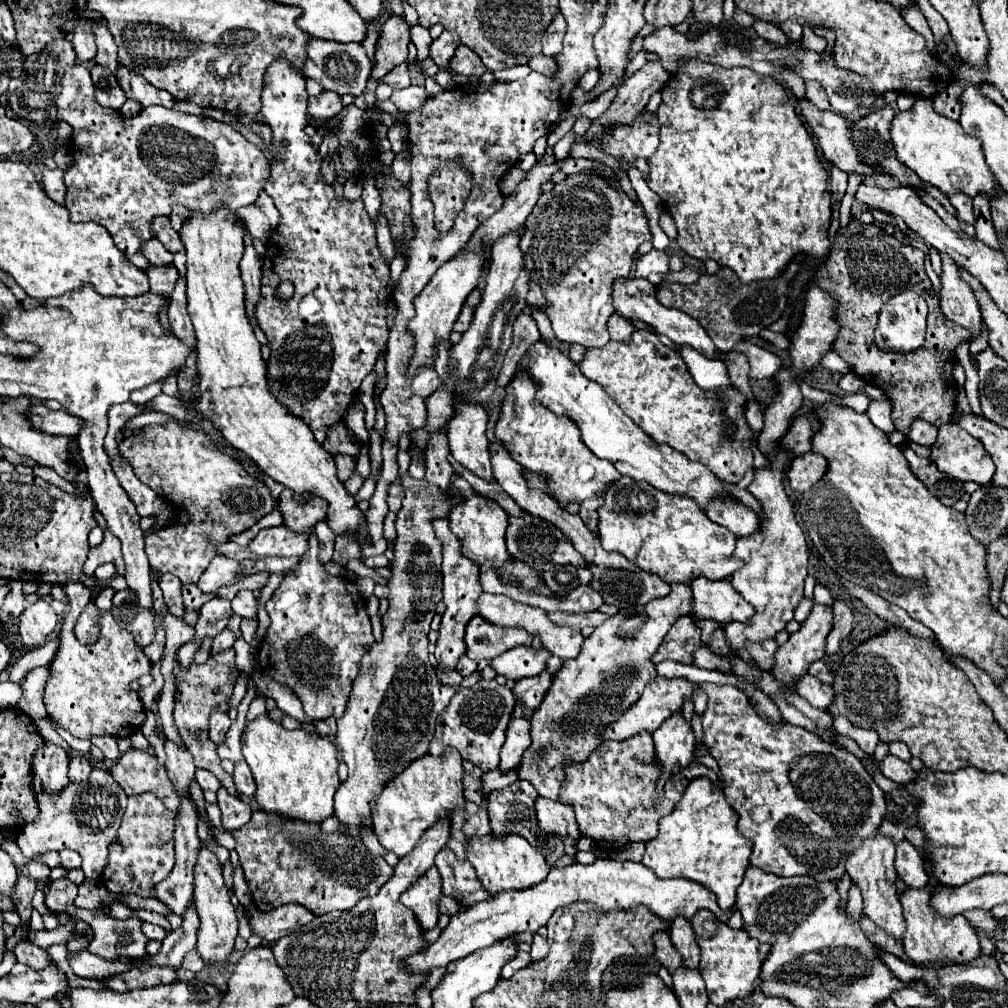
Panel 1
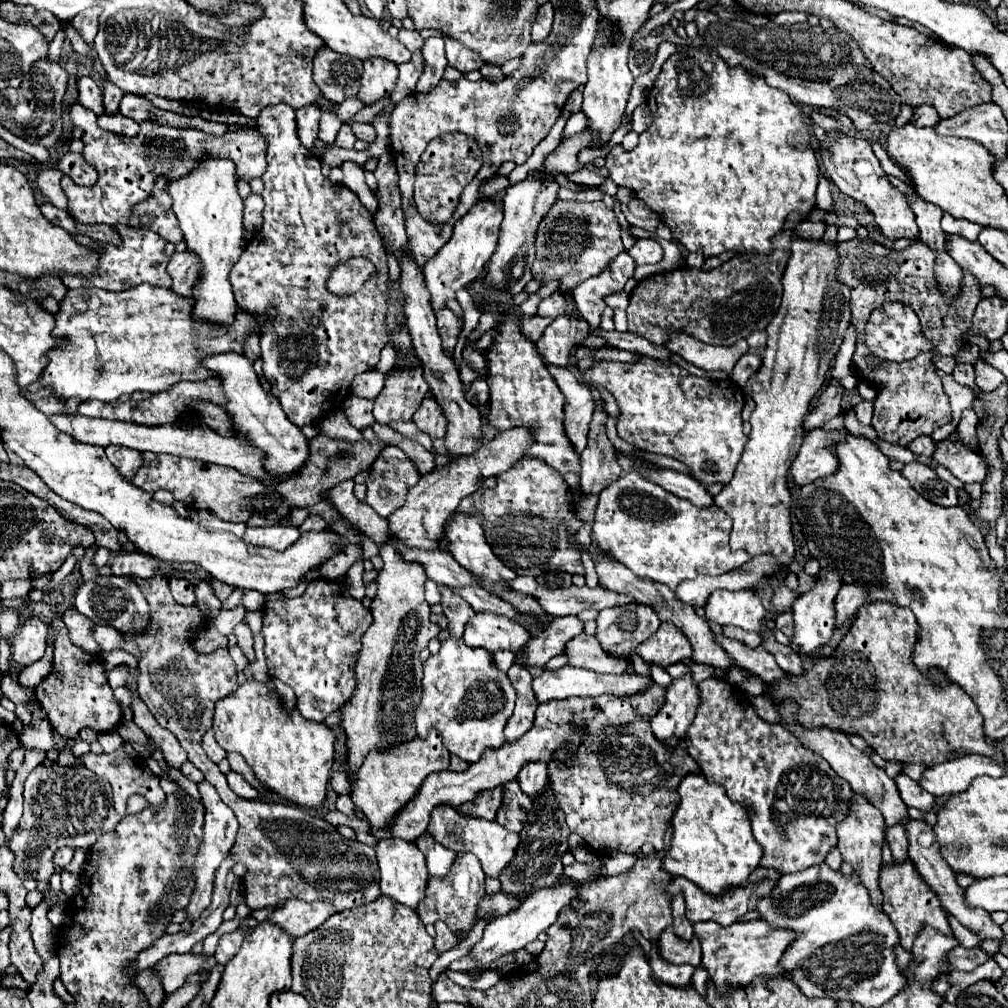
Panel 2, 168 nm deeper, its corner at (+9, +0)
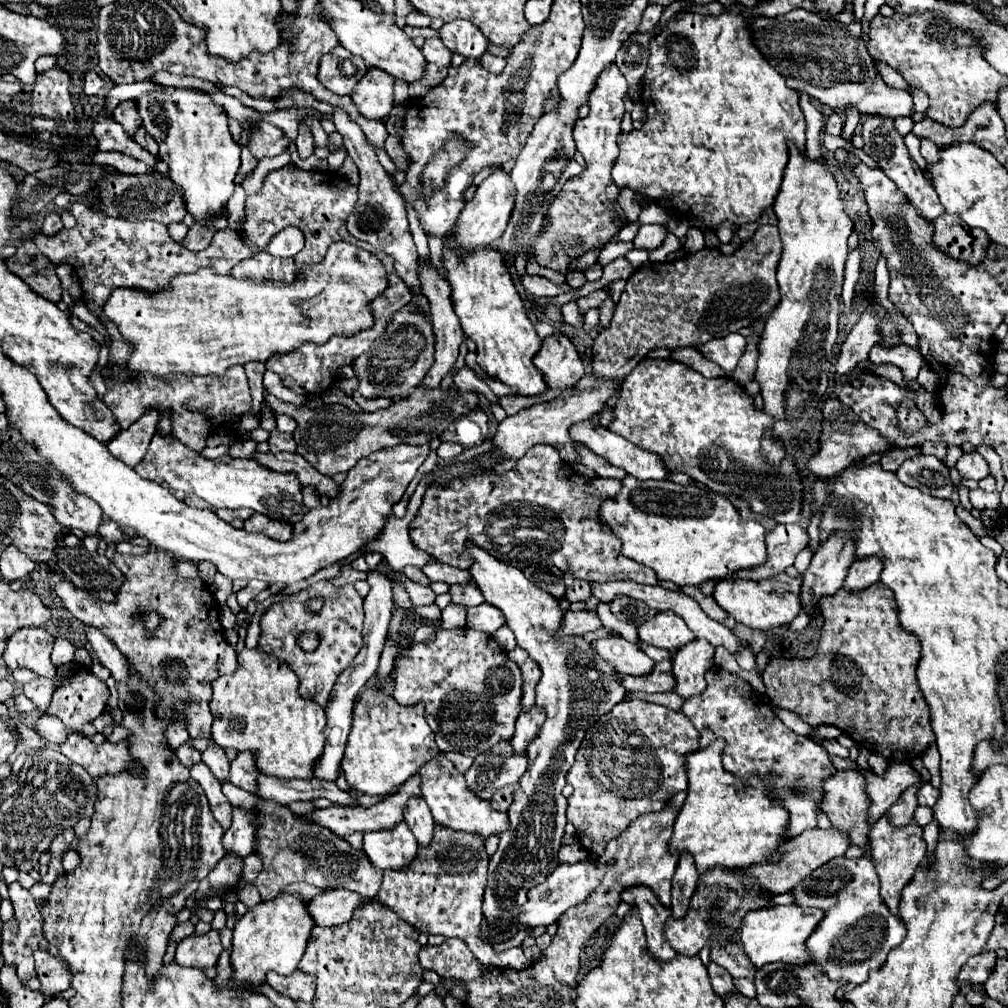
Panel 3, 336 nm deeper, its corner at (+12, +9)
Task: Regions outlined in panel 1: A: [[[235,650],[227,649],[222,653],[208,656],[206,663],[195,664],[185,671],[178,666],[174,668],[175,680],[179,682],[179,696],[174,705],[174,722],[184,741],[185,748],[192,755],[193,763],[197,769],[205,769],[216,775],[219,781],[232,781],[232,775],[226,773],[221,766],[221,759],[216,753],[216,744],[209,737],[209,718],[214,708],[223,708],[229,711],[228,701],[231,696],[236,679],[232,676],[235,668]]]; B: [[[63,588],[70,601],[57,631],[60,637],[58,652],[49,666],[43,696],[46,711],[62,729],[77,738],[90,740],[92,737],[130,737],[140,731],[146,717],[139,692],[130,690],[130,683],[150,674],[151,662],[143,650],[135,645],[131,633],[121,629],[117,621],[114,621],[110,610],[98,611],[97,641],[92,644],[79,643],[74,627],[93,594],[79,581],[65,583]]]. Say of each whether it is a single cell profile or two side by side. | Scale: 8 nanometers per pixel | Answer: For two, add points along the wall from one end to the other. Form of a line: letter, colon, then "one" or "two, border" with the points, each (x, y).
A: one
B: one

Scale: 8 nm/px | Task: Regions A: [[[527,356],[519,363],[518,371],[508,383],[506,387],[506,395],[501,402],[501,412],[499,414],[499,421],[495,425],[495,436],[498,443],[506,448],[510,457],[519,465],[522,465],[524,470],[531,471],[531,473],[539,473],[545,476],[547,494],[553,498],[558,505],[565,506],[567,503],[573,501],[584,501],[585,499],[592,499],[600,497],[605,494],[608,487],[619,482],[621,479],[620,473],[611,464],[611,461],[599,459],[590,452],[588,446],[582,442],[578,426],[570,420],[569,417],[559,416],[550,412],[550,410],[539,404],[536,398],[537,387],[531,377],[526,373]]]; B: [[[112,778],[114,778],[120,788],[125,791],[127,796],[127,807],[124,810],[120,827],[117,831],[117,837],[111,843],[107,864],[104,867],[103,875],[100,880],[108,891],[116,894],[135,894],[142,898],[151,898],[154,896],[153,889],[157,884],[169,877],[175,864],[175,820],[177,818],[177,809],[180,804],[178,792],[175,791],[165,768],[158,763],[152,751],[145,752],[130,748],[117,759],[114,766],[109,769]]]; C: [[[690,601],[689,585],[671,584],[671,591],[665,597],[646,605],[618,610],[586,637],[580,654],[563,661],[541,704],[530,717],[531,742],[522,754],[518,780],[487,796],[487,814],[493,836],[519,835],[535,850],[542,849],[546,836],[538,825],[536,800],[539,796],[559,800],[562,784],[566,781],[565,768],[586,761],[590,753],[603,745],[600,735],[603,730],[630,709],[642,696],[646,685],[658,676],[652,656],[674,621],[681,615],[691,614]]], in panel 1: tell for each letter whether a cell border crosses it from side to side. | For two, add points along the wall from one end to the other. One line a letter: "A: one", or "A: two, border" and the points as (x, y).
A: one
B: two, border (127, 796), (152, 793), (168, 808), (176, 811)
C: two, border (518, 780), (527, 780), (539, 795)

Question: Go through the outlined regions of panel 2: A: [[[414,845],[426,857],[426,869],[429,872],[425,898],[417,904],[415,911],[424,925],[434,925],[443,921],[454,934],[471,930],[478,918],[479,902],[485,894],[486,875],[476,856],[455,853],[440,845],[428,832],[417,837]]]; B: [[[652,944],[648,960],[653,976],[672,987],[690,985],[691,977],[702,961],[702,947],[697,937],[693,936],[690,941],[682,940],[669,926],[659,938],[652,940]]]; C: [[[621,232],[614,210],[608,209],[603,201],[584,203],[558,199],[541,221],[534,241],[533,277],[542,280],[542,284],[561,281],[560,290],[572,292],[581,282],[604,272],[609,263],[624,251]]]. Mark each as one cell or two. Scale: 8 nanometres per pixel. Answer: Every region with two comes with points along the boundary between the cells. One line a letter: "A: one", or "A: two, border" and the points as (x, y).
A: two, border (456, 853), (455, 859), (446, 875), (439, 878), (433, 875), (430, 876)
B: two, border (657, 939), (658, 952), (666, 960), (674, 964), (688, 963), (696, 967)
C: one

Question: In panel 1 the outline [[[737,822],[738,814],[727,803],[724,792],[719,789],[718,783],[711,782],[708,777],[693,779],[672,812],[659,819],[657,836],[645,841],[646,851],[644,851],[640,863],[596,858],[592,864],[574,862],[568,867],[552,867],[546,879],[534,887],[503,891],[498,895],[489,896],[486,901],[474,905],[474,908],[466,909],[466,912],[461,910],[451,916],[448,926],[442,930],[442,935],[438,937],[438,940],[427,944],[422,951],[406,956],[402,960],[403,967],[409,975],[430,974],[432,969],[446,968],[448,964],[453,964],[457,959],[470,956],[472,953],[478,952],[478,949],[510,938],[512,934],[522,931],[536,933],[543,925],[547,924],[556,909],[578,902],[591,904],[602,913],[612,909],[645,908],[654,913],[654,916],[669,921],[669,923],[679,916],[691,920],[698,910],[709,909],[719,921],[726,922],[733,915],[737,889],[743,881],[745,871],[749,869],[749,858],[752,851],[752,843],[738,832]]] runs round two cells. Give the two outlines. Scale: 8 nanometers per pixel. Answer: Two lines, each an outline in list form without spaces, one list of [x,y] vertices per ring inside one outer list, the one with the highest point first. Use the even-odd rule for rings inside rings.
[[[708,777],[693,779],[672,812],[659,819],[657,836],[645,841],[646,851],[644,851],[641,863],[653,871],[658,879],[681,878],[703,885],[714,893],[722,911],[731,911],[735,908],[737,889],[743,881],[745,871],[749,869],[752,851],[752,843],[738,832],[737,822],[738,814],[727,803],[718,783],[711,782]]]
[[[596,858],[592,864],[574,862],[568,867],[552,867],[546,879],[534,887],[503,891],[498,895],[489,896],[486,901],[474,905],[474,908],[466,909],[466,912],[459,911],[451,916],[448,926],[442,930],[438,940],[427,944],[422,951],[406,956],[402,960],[403,967],[409,975],[430,974],[432,969],[446,968],[457,959],[510,938],[512,934],[522,931],[536,933],[547,924],[556,909],[578,902],[591,904],[602,913],[612,909],[645,908],[669,923],[679,916],[691,920],[695,913],[702,909],[709,909],[722,922],[726,922],[733,915],[733,910],[722,911],[714,893],[694,881],[681,878],[658,879],[654,872],[641,862]]]

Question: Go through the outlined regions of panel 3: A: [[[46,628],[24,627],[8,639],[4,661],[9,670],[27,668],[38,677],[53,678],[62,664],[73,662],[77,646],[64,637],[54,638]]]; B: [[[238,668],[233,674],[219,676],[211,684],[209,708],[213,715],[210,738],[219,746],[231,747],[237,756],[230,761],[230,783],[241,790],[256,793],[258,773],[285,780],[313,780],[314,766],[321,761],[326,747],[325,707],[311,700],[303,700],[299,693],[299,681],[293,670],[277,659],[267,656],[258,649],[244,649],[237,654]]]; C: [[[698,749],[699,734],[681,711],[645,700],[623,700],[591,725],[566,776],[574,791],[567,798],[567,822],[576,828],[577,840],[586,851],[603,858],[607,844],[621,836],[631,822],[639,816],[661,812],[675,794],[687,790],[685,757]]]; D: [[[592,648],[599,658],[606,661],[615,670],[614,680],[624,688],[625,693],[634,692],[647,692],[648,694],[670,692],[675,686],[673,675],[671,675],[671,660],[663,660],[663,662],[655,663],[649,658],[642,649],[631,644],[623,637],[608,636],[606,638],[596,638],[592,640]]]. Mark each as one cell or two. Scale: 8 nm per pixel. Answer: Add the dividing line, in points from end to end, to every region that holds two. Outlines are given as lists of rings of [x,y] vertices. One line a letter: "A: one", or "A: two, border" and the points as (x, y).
A: two, border (55, 639), (52, 642), (50, 659), (57, 666)
B: two, border (237, 753), (249, 753), (254, 758), (255, 766), (259, 772)
C: one
D: two, border (655, 663), (643, 675), (616, 674)

